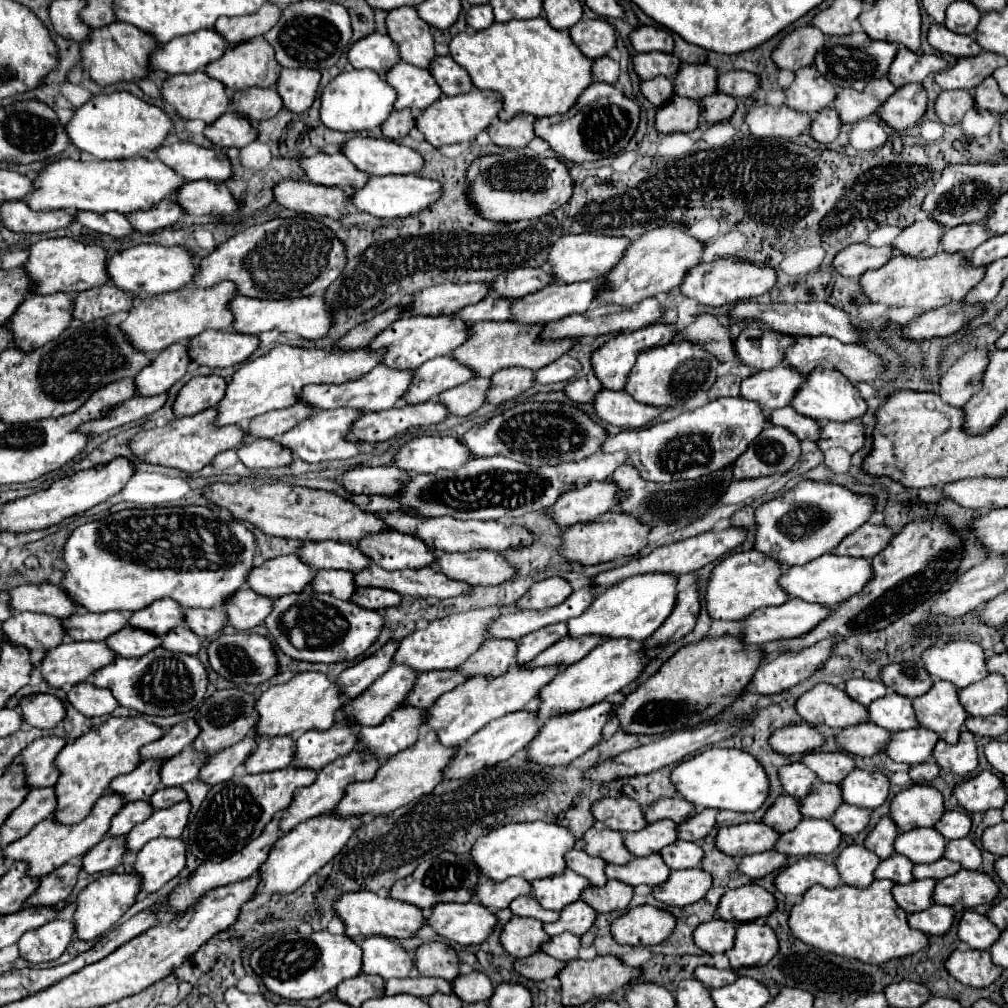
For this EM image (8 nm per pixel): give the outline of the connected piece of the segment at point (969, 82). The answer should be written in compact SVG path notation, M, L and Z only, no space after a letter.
M982 52L970 58L958 58L958 62L936 74L936 84L942 90L974 90L984 78L1000 66L1006 66L1006 58L994 52Z

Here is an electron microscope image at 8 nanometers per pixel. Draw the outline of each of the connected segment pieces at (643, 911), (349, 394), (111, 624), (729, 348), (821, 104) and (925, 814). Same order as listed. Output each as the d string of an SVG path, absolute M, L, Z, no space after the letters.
M636 906L628 914L614 920L610 932L618 944L654 946L664 942L674 932L676 918L668 910L654 906Z
M376 366L368 374L364 374L358 380L344 382L344 384L310 384L306 386L298 402L318 408L318 410L328 410L328 408L352 408L358 412L378 412L378 410L388 410L394 408L396 404L402 402L402 394L410 388L412 384L412 372L410 370L394 370L386 366Z
M104 612L104 614L74 614L64 620L64 628L72 640L106 640L110 634L120 632L128 626L128 616L122 612Z
M698 314L696 320L690 326L682 328L678 336L702 346L706 352L714 354L720 362L736 358L728 326L710 314Z
M814 66L800 68L796 72L796 80L786 90L786 106L808 114L818 114L818 110L828 108L834 98L834 86L826 78L822 78L822 74L818 74Z
M914 784L898 792L890 804L890 816L902 832L928 826L932 828L944 814L944 798L934 786Z

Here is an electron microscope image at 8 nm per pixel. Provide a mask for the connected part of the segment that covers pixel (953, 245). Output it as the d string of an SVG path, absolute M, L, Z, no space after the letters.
M982 222L978 224L962 224L950 230L944 230L942 238L940 238L940 250L942 252L970 252L974 248L978 248L982 242L986 242L988 234L986 228L982 226Z

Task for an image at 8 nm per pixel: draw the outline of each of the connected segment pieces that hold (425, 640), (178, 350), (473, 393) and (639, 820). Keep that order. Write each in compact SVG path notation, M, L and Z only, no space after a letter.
M514 606L508 608L484 608L484 610L472 610L472 612L464 612L464 614L450 614L442 620L434 620L428 624L428 628L424 630L414 630L412 634L408 634L408 638L404 638L394 654L394 664L408 664L414 672L422 674L422 672L432 672L432 670L454 670L456 666L460 666L470 654L474 654L478 650L478 646L482 646L482 642L486 640L486 626L498 618L502 614L502 610L516 610Z
M178 342L174 346L168 346L152 360L150 366L142 368L142 372L134 376L136 394L148 397L166 392L176 380L180 380L186 374L188 364L190 358L186 344Z
M472 378L470 382L464 382L456 388L442 392L438 396L438 402L442 402L442 406L446 406L448 414L468 416L484 404L488 386L490 386L488 378Z
M602 798L594 804L594 818L618 832L636 832L648 824L642 808L632 798Z

